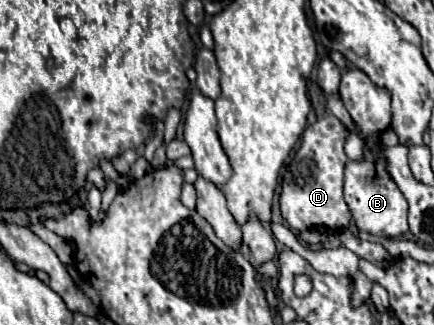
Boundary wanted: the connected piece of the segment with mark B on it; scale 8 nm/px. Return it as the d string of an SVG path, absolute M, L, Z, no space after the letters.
M365 146L365 154L367 154L365 162L349 160L349 164L347 164L347 170L345 170L345 202L347 202L347 206L353 214L359 230L367 230L367 232L377 234L377 236L399 238L403 232L409 230L407 200L403 198L403 194L399 192L395 182L391 182L391 178L387 178L387 170L385 170L383 162L379 162L379 158L375 158L371 154L369 146Z

